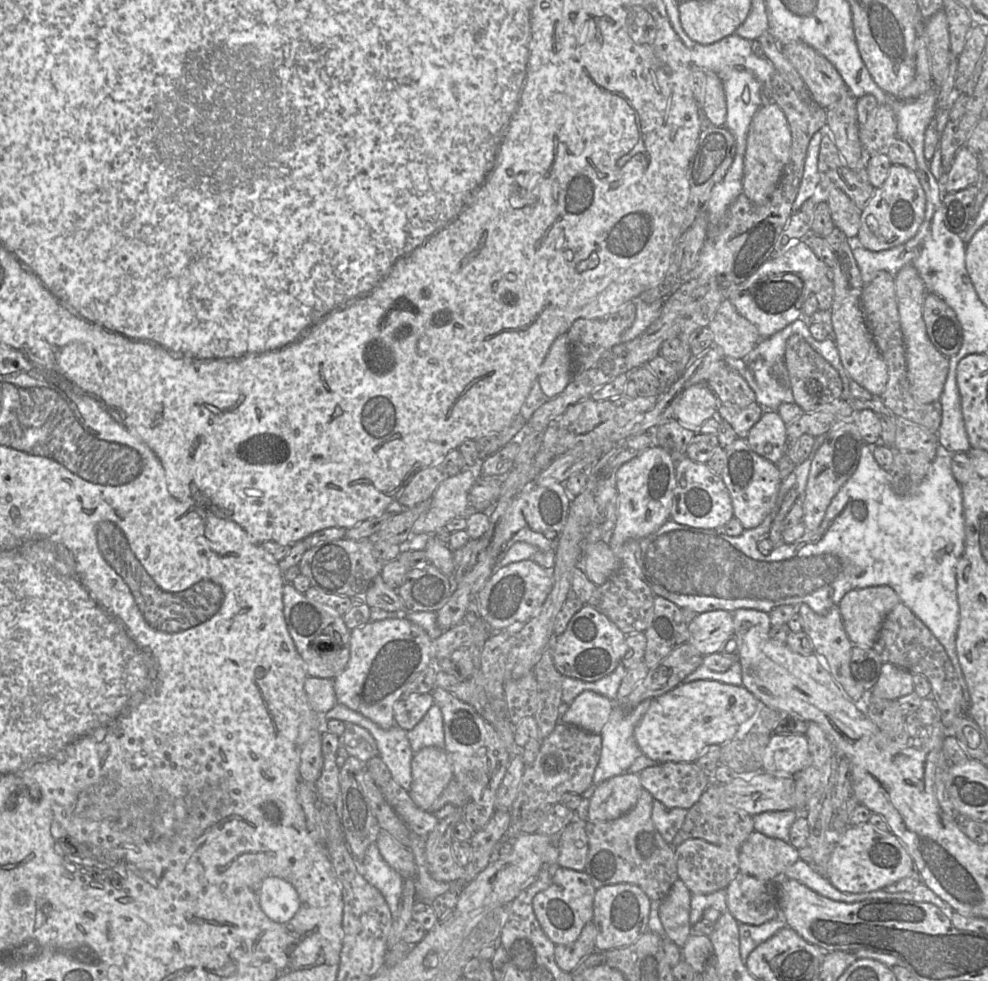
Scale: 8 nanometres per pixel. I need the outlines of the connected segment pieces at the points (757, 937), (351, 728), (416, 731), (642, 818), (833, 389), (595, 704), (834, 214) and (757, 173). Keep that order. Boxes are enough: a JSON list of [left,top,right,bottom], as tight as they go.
[[738,916,786,962],[339,722,379,763],[407,705,445,753],[584,790,679,900],[783,334,843,412],[560,691,615,733],[826,188,862,239],[742,103,792,205]]

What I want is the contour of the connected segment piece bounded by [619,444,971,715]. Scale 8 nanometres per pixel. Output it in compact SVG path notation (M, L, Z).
M868 444L863 446L860 461L856 471L832 500L820 526L814 531L806 531L799 540L792 544L782 543L773 549L769 554L763 554L759 550L759 541L766 536L771 528L772 522L774 521L774 510L758 527L750 530L744 529L744 532L736 537L722 534L715 529L699 529L689 527L676 523L670 519L662 524L655 532L643 538L630 539L625 542L619 548L619 560L622 566L633 571L640 579L647 583L655 596L661 596L673 602L681 609L691 609L697 614L715 610L724 610L733 613L739 609L753 609L765 613L770 613L773 609L779 606L799 606L801 604L806 604L816 614L824 615L829 612L833 606L837 606L845 594L851 590L877 585L890 586L898 594L900 602L907 606L925 624L925 626L932 632L932 634L944 647L949 659L952 662L963 691L963 696L966 700L966 715L971 715L970 696L956 652L956 636L959 625L959 603L957 596L955 568L964 549L964 518L961 485L953 476L951 469L952 457L954 453L939 445L937 448L936 457L933 461L931 461L931 468L923 482L917 488L916 492L908 497L899 497L894 493L891 487L888 472L883 470L875 460L872 447L873 446Z

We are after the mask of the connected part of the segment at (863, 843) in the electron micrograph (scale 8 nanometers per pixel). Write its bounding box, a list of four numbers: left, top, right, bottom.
[826,822,914,893]

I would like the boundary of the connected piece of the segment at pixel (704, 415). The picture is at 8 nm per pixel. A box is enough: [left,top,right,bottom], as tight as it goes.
[673,384,721,426]

